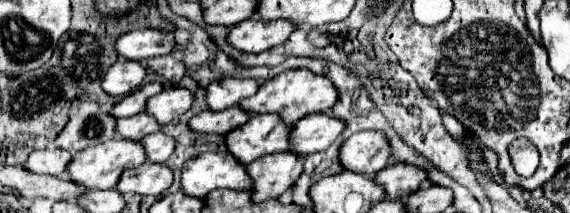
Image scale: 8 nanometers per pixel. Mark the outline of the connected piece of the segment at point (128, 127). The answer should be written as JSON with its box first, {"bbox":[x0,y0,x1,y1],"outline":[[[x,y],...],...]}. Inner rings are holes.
{"bbox":[116,112,162,140],"outline":[[[140,112],[132,118],[120,118],[116,120],[116,132],[122,136],[122,138],[128,138],[128,140],[142,140],[146,134],[152,134],[156,130],[162,130],[160,124],[148,116],[146,112]]]}

